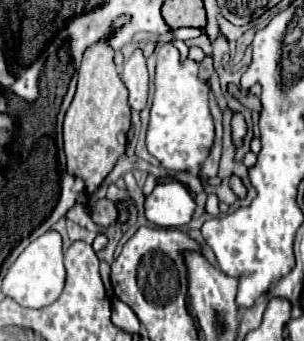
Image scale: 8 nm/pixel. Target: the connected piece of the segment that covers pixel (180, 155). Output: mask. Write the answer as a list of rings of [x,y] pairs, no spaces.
[[[162,45],[156,55],[156,93],[150,109],[150,125],[146,145],[166,169],[200,173],[202,161],[214,143],[214,123],[208,109],[208,87],[198,79],[198,65],[190,59],[180,61],[174,45]]]

